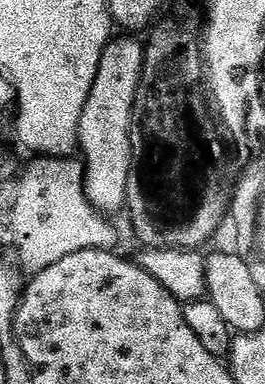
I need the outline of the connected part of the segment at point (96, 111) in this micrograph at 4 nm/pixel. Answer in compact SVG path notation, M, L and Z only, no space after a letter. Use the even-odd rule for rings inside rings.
M133 37L112 38L102 51L97 78L93 81L89 98L78 122L80 154L84 161L83 184L85 195L100 213L113 215L126 208L128 177L131 175L135 154L132 149L131 123L136 91L143 75L144 53L142 42Z

